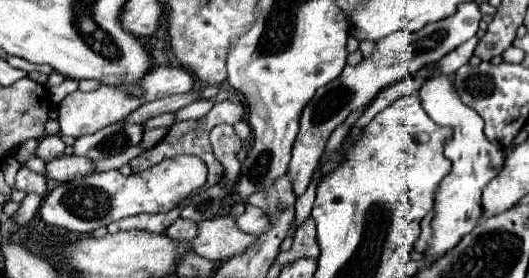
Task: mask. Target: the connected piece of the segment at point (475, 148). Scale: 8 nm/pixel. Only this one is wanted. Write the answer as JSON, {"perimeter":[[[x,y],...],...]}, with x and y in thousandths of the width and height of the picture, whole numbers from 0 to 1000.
{"perimeter":[[[826,223],[803,230],[803,245],[811,259],[807,259],[807,281],[800,288],[800,302],[792,317],[792,353],[796,353],[800,396],[826,446],[845,453],[845,460],[856,468],[853,496],[837,525],[841,561],[856,583],[856,612],[834,655],[826,712],[822,712],[826,777],[819,791],[819,863],[811,871],[811,899],[803,906],[807,942],[819,942],[830,921],[837,921],[883,835],[890,835],[902,813],[902,791],[909,777],[909,691],[913,691],[917,662],[943,626],[943,612],[955,583],[955,547],[917,496],[913,439],[909,439],[905,410],[894,388],[887,388],[871,367],[856,281],[849,266],[837,266],[837,259],[822,252],[822,230]]]}

